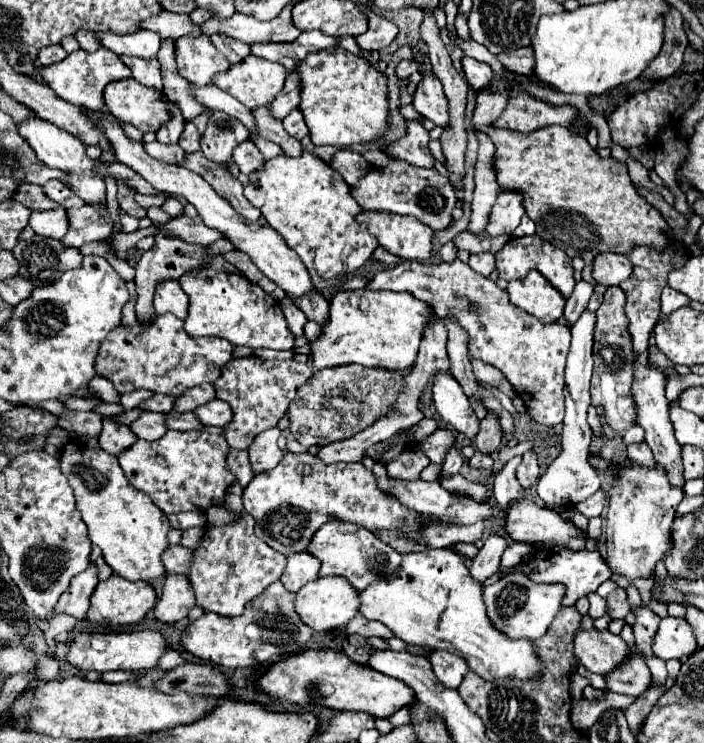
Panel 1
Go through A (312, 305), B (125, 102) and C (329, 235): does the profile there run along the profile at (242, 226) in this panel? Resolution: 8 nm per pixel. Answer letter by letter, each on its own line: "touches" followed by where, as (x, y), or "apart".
A: touches (302, 295)
B: touches (114, 116)
C: touches (291, 249)

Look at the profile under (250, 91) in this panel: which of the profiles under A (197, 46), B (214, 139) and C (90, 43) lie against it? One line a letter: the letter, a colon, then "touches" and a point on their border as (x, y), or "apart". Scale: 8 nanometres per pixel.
A: touches (219, 72)
B: apart
C: apart

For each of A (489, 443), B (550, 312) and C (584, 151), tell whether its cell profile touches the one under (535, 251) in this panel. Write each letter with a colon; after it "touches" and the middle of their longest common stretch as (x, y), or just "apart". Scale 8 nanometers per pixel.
A: apart
B: touches (544, 278)
C: touches (553, 245)

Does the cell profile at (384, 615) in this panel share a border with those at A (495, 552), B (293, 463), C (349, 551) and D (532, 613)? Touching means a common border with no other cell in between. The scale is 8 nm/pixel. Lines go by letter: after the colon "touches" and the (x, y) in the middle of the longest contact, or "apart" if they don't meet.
A: touches (471, 576)
B: touches (442, 547)
C: touches (383, 576)
D: touches (496, 627)

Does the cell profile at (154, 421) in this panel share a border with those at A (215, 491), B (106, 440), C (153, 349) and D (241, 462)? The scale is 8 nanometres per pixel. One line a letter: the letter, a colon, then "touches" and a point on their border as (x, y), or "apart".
A: touches (153, 440)
B: touches (132, 432)
C: apart
D: apart

